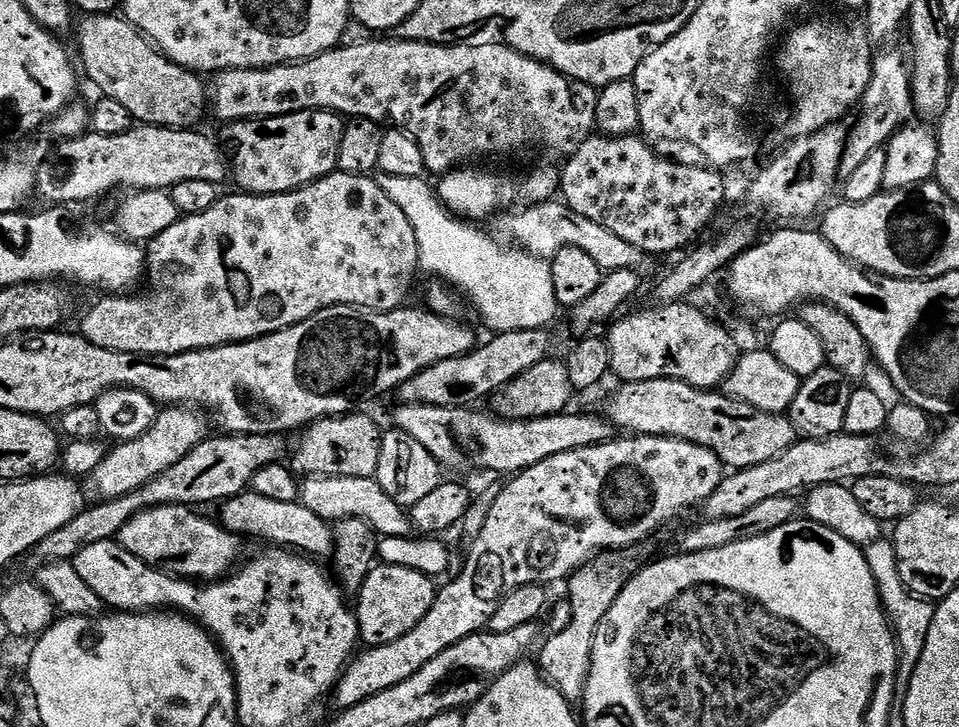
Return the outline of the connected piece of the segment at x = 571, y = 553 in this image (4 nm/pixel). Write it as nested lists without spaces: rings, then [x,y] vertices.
[[[633,435],[631,438],[620,439],[624,440],[613,438],[606,444],[590,446],[582,450],[570,450],[566,454],[554,454],[554,458],[546,458],[546,462],[538,462],[538,466],[530,466],[524,472],[515,473],[509,479],[512,481],[497,494],[496,501],[489,506],[488,517],[485,518],[484,525],[481,526],[480,533],[477,534],[476,541],[473,542],[472,549],[469,550],[468,557],[464,560],[464,569],[445,588],[443,585],[437,591],[434,606],[430,606],[430,614],[426,614],[426,618],[422,618],[422,622],[418,622],[418,626],[414,626],[414,630],[410,630],[410,634],[402,634],[402,638],[398,638],[398,642],[386,642],[386,646],[374,646],[373,648],[365,647],[364,653],[361,651],[344,669],[344,674],[334,692],[334,700],[340,703],[339,707],[341,709],[349,708],[382,690],[390,690],[390,686],[398,686],[398,682],[406,682],[406,678],[410,678],[410,674],[418,674],[418,670],[422,670],[422,666],[426,666],[426,662],[430,662],[430,658],[438,658],[438,654],[442,654],[442,650],[462,642],[462,638],[473,636],[476,632],[485,631],[494,610],[498,610],[498,606],[502,603],[504,597],[509,596],[514,590],[518,590],[527,584],[552,586],[555,580],[567,581],[572,573],[576,572],[582,565],[587,564],[593,556],[609,550],[626,550],[630,544],[636,544],[639,540],[646,539],[647,536],[658,531],[663,524],[670,523],[679,512],[684,512],[687,508],[694,507],[695,504],[696,507],[701,505],[706,498],[710,498],[710,494],[714,494],[714,490],[718,490],[718,486],[724,481],[725,464],[710,449],[698,446],[694,442],[675,440],[672,436]]]

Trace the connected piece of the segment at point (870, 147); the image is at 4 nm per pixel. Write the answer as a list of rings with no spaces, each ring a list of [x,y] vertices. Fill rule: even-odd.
[[[900,52],[875,53],[872,61],[872,77],[870,86],[866,90],[863,100],[858,105],[860,117],[856,125],[851,125],[846,142],[846,150],[840,159],[841,177],[850,178],[874,154],[874,150],[884,148],[888,141],[901,131],[902,126],[907,125],[908,119],[913,119],[914,109],[912,106],[912,70],[907,55]]]

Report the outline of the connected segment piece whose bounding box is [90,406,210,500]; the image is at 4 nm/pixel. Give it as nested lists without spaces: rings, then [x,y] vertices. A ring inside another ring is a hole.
[[[192,406],[165,407],[157,415],[154,426],[146,430],[146,434],[142,434],[136,440],[126,440],[109,447],[106,458],[98,462],[90,477],[90,483],[97,492],[97,497],[100,500],[113,500],[130,494],[138,490],[138,486],[146,486],[146,482],[158,478],[162,470],[170,470],[174,462],[182,462],[182,458],[186,458],[186,454],[190,454],[194,446],[209,439],[208,424],[199,415],[203,416]]]

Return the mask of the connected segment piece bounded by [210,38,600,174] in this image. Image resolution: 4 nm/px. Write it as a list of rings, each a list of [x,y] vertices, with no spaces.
[[[368,38],[365,44],[348,44],[331,48],[313,60],[301,60],[291,64],[277,64],[274,68],[230,68],[215,77],[216,89],[210,92],[210,104],[216,108],[216,116],[223,122],[235,122],[237,120],[255,120],[261,116],[281,116],[291,112],[306,112],[309,110],[327,110],[335,112],[344,118],[370,118],[382,126],[391,126],[409,132],[418,142],[418,146],[424,155],[424,167],[429,173],[443,174],[458,168],[471,165],[473,162],[484,162],[487,156],[520,156],[523,152],[545,152],[548,156],[561,156],[567,158],[593,135],[596,128],[595,108],[600,97],[597,89],[589,84],[583,84],[577,80],[570,80],[563,76],[556,68],[543,64],[532,56],[522,54],[518,50],[508,47],[503,42],[494,44],[474,44],[465,42],[462,44],[427,44],[426,42],[410,42],[409,40],[397,40],[395,38]]]

